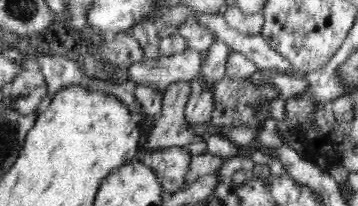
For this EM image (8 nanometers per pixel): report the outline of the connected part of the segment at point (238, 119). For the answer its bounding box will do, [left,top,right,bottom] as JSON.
[210,78,278,129]

